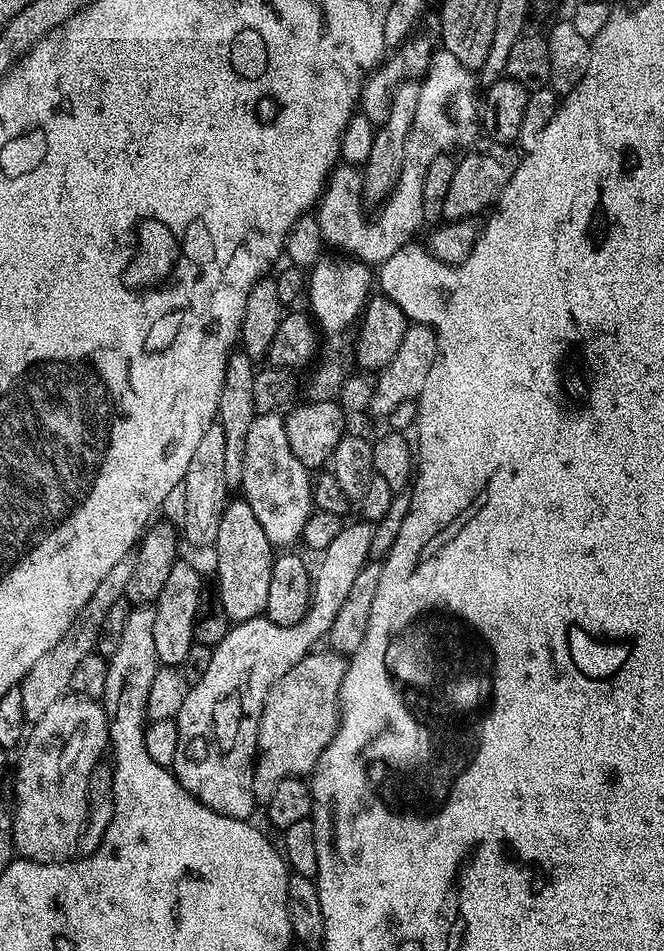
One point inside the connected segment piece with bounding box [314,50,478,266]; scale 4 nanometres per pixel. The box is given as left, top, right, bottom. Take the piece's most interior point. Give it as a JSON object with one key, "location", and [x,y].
{"location":[447,112]}

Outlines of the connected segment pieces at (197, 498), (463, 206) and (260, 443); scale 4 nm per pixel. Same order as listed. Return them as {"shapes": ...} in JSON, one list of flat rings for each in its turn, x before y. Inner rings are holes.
{"shapes":[[[214,422,202,434,202,439,198,441,198,446,194,450,194,455,190,457,190,466,186,466,186,474,182,485,184,492,184,528,182,524,182,536,196,548,204,548,215,545,218,538,218,522,222,522,224,508,230,499,230,489,226,482,226,434,222,432,219,422]],[[480,138,480,141,456,160,454,179,450,182,450,190,446,194,443,219,445,221,461,220,467,216,480,216,499,200,506,182,514,174,518,163,518,152,512,144,503,144,497,140]],[[280,412,257,414,254,422,250,422,250,434,246,434,242,496,254,510,266,538,277,549,287,549,303,537,308,515,314,510,312,482,309,468,302,466,302,462,294,458,294,450,290,450,284,416]]]}

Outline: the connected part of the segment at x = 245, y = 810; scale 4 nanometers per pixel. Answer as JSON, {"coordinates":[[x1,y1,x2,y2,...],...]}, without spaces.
{"coordinates":[[368,522,345,523,344,528,330,542,330,546,322,553,324,565,314,576,312,607,294,626,278,626,261,614,252,620,241,620,229,627,226,638,212,649,210,666,206,674,197,684,191,685,186,692,186,702,180,704,180,713,174,719,178,726,178,754,174,754,174,762,170,771,176,780,198,802,210,806,218,814,226,814,226,818,238,818,251,821,252,811,258,808,254,794,254,770,256,769,256,743,258,742,258,726,262,722,262,710,266,702,266,694,301,658,317,647,316,644,327,637,330,626,334,626,334,618,346,602,350,594,350,586,354,586,354,578,358,578,358,570,369,563,370,542,373,525]]}

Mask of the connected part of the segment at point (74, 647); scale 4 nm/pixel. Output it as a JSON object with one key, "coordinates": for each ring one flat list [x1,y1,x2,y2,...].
{"coordinates":[[129,554,126,558,122,558,122,562,118,562,118,566,112,567,110,574,106,574,106,578,98,582,98,590,90,594,90,602,86,602,86,606,78,610,74,622,68,627,66,634,62,634,58,646,42,654,42,658,34,662,30,674,26,674,20,681,18,687,22,694,22,714,25,721,35,722,42,718,42,714,46,714,46,710,50,710,50,706,54,706,58,698,69,695,74,670,82,662,82,658,96,652,98,630,102,630,102,621,106,618,106,613,110,611,110,606,114,606,114,602,125,599,126,582,130,582,130,574,134,574,135,561,135,555]]}

